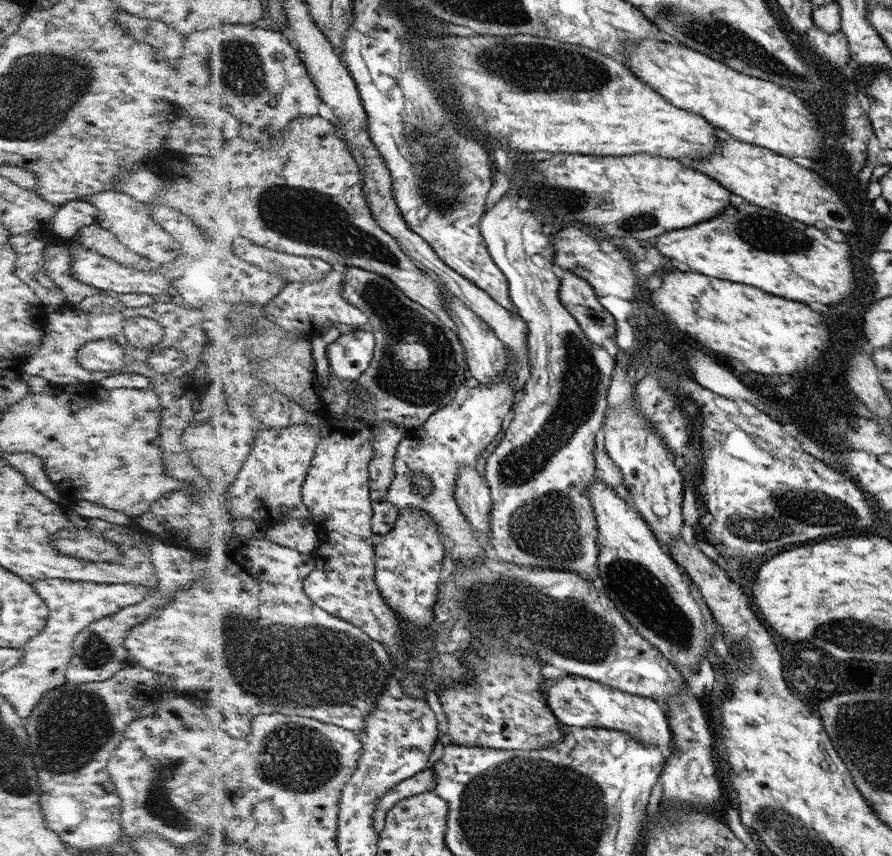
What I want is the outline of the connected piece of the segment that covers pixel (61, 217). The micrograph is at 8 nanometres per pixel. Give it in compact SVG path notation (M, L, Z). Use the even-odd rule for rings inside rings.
M76 199L58 207L50 223L50 230L55 236L70 240L85 226L97 222L97 208L89 201Z

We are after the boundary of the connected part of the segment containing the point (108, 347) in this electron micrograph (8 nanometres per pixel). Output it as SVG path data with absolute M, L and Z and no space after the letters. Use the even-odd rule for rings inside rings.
M112 339L87 342L78 349L77 362L84 370L116 372L125 365L124 348Z

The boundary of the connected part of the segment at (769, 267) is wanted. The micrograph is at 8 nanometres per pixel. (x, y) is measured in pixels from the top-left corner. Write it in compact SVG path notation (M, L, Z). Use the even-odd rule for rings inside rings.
M732 196L731 205L728 205L719 216L699 222L698 225L669 230L649 242L664 256L676 258L700 274L724 278L730 282L760 286L762 290L768 290L770 294L784 294L784 298L792 298L796 302L838 304L858 288L858 280L854 280L856 278L854 260L852 260L852 252L848 244L834 242L814 225L802 224L799 220L788 218L788 215L756 206L755 203L744 200L741 196Z

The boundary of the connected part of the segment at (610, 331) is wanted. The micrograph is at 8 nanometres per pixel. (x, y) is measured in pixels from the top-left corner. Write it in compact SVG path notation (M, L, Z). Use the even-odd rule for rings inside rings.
M558 268L561 274L561 288L559 298L567 310L579 321L583 333L592 344L600 347L608 338L614 338L616 333L616 320L614 315L598 302L597 294L590 282L580 278L571 270Z

